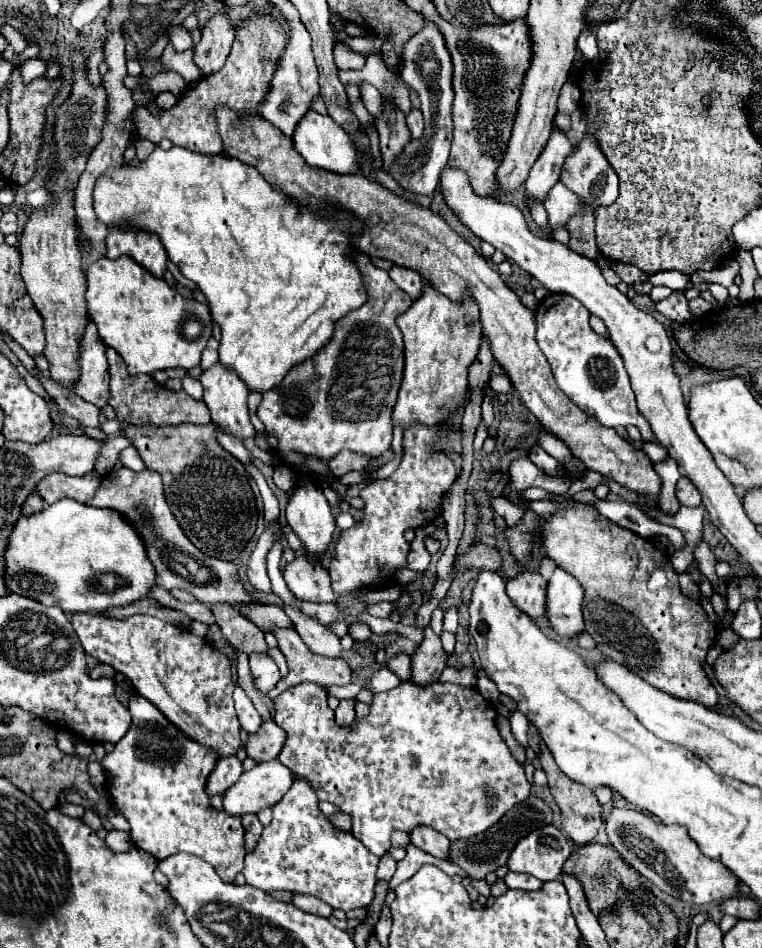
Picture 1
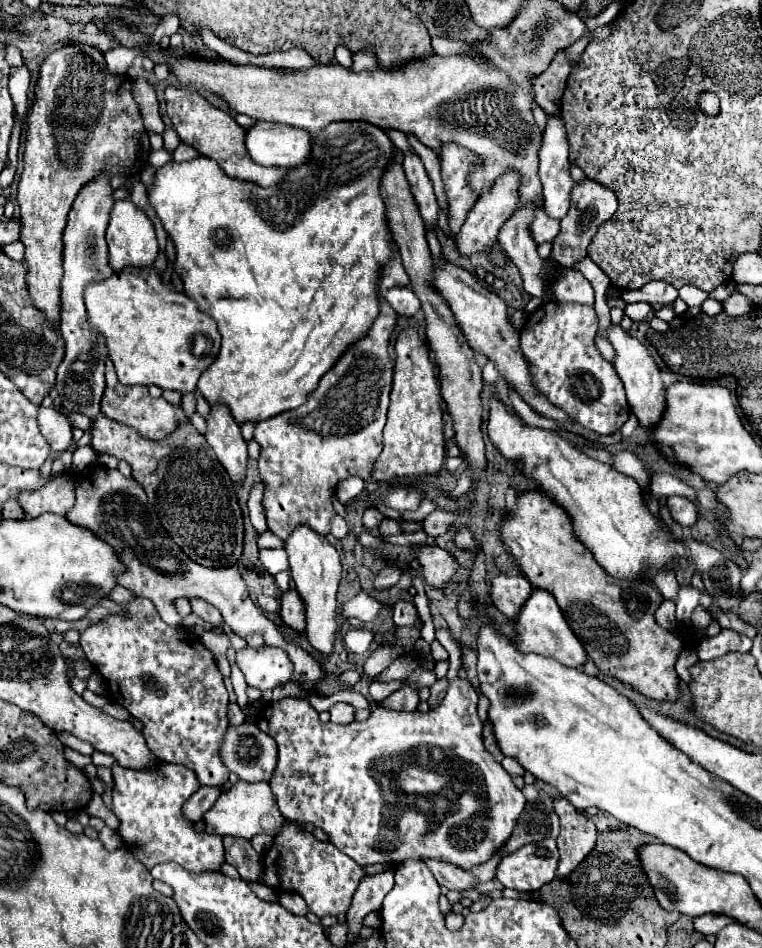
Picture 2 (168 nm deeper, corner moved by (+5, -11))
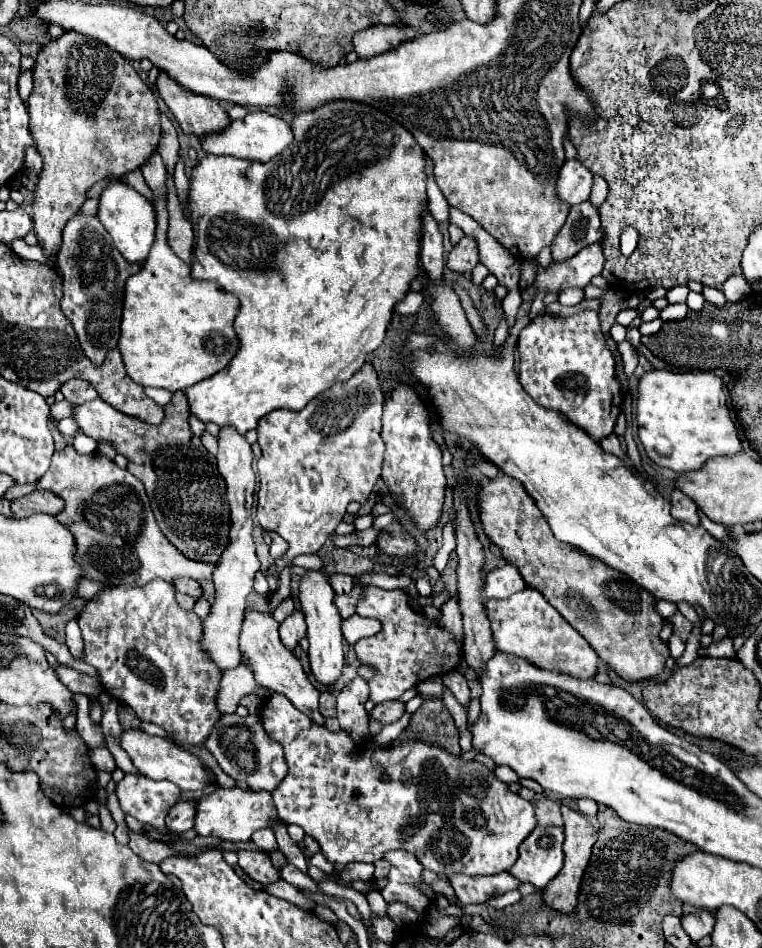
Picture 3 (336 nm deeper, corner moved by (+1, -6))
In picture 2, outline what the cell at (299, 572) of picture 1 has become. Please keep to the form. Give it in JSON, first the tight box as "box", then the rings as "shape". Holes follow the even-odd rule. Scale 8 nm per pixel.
{"box":[280,587,306,631],"shape":[[[294,587],[284,591],[282,597],[280,597],[280,617],[292,629],[302,631],[306,627],[306,623],[304,623],[304,603],[300,603],[300,597],[296,595]]]}

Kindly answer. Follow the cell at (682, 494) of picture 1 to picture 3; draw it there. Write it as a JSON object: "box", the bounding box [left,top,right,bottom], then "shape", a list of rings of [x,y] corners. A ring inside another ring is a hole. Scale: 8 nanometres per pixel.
{"box":[672,490,700,526],"shape":[[[674,490],[672,492],[672,516],[676,520],[686,522],[686,524],[692,524],[692,526],[700,524],[696,504],[688,496],[684,496],[680,490]]]}

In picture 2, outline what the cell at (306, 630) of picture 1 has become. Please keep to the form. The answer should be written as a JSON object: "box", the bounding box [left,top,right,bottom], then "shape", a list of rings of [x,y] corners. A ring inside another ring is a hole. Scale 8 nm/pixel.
{"box":[258,595,280,615],"shape":[[[260,595],[260,597],[258,597],[258,605],[260,605],[266,613],[270,613],[270,615],[276,615],[278,609],[280,609],[278,599],[274,599],[274,597],[266,597],[266,595]]]}

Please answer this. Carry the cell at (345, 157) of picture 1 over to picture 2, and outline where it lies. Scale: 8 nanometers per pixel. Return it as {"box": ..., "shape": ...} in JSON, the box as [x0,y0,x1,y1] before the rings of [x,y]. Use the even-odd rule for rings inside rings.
{"box":[246,121,312,167],"shape":[[[258,121],[246,131],[250,157],[260,165],[302,167],[312,157],[312,135],[284,123]]]}

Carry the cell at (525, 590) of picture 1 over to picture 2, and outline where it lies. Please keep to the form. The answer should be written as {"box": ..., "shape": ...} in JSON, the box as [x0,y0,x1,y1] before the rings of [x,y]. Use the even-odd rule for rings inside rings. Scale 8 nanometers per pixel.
{"box":[492,575,532,619],"shape":[[[500,575],[492,581],[492,599],[494,605],[510,619],[514,619],[524,603],[528,601],[528,595],[532,595],[532,585],[526,577],[508,577]]]}

